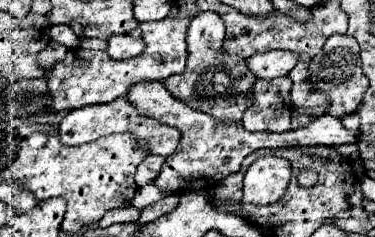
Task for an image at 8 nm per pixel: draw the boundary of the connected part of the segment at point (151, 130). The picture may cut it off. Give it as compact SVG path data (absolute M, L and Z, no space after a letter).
M119 98L107 104L95 104L95 106L83 106L77 110L71 110L59 124L59 140L65 146L79 146L79 144L87 144L93 142L101 136L111 136L111 134L123 134L129 132L137 138L137 146L143 148L149 154L161 154L161 156L169 156L175 152L177 142L179 142L179 130L169 128L165 124L159 124L153 118L145 118L141 116L135 108L131 108L131 104L127 102L127 98Z

